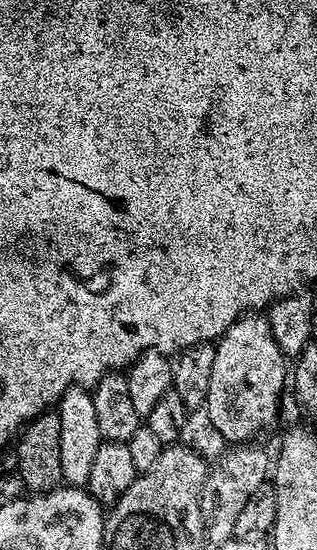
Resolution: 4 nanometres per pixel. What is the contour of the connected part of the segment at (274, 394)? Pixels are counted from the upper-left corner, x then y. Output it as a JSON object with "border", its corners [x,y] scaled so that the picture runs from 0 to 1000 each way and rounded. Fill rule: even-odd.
{"border":[[[789,567],[754,580],[681,624],[678,662],[666,662],[666,691],[640,742],[666,756],[678,778],[703,785],[713,805],[782,805],[808,798],[874,760],[874,744],[886,738],[886,707],[905,702],[905,653],[890,644],[868,611],[855,611],[845,576],[811,567]]]}

